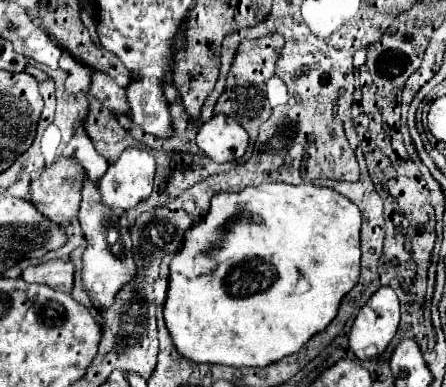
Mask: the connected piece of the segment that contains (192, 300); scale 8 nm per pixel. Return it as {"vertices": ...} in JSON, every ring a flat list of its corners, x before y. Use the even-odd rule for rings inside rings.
{"vertices":[[260,184,254,188,244,188,242,192,230,194,222,192,212,198,210,212,204,216,202,222,188,228,184,234,182,250,172,258,170,262,170,286,164,302,164,320,170,330,170,336,178,348,178,352,200,364,224,364,224,366,254,366,264,368,268,364,274,364,290,354,296,354,314,334,322,332,336,316,340,308,340,300,358,284,360,280,360,210,340,192,334,188,324,186,312,186,312,184]]}

